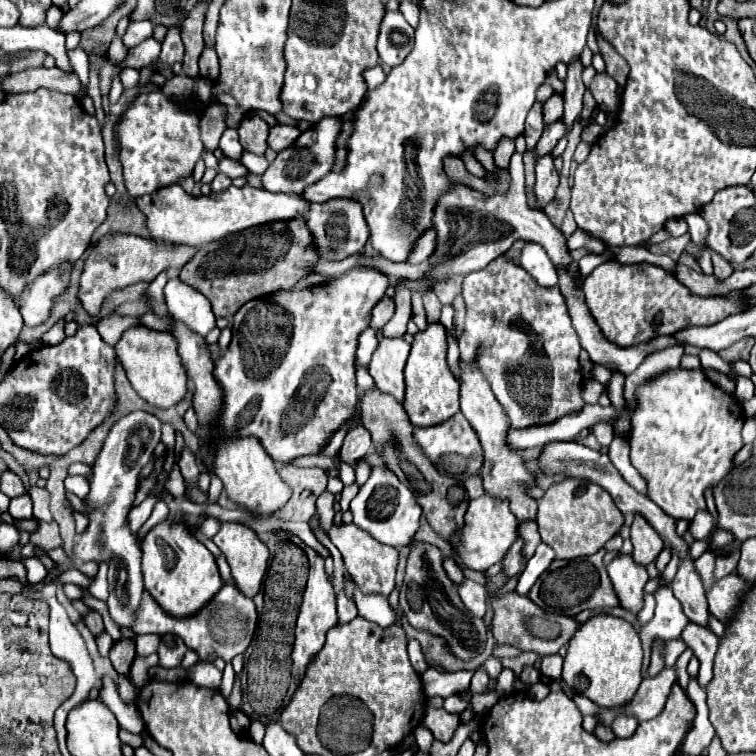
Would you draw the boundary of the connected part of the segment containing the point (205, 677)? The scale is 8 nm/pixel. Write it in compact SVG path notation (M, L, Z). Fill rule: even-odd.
M198 662L194 668L192 668L192 672L190 672L190 676L188 676L192 682L196 682L196 684L204 684L204 686L208 686L208 688L220 688L220 684L222 684L222 672L214 666L214 664L204 664L204 662Z

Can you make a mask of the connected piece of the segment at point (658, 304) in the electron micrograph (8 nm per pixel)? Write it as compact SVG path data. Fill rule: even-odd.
M606 260L590 276L584 278L582 290L586 304L600 326L606 340L618 346L642 344L654 336L678 332L686 326L710 326L726 316L734 316L752 308L746 294L730 296L694 296L684 288L676 276L652 264L620 264L618 260Z

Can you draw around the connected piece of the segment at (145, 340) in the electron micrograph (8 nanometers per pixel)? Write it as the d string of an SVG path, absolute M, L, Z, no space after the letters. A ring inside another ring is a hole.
M146 326L128 328L114 346L118 360L140 398L156 408L170 408L186 394L186 372L176 352L176 340L170 332L150 330Z

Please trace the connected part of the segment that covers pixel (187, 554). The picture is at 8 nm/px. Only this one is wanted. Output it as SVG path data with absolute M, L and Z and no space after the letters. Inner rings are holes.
M166 518L156 524L142 540L142 574L144 588L156 598L156 602L174 616L190 616L198 612L222 586L222 578L212 552L192 534L186 520Z

